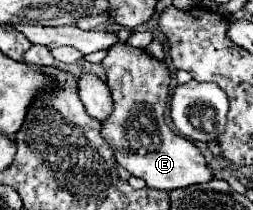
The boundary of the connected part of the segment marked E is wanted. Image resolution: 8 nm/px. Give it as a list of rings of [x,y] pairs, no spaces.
[[[115,44],[103,58],[107,86],[113,94],[113,116],[103,124],[101,134],[111,144],[119,166],[133,176],[143,178],[149,188],[177,190],[193,184],[203,184],[213,178],[199,148],[177,136],[165,124],[165,108],[169,96],[169,70],[163,62],[149,56],[145,50],[131,48],[129,44]]]

